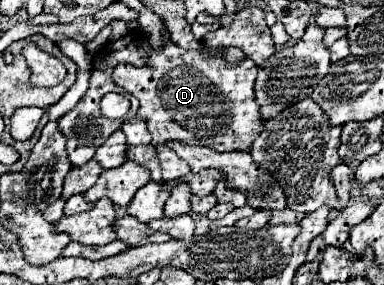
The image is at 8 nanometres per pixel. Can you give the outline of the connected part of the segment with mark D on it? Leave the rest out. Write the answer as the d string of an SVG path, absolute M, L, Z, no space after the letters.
M163 28L163 46L149 56L143 68L145 74L121 76L121 88L139 100L137 116L145 120L153 144L183 140L185 144L209 146L219 152L249 150L253 138L259 136L257 132L263 130L263 124L259 124L259 106L253 98L257 64L247 56L239 64L229 64L219 54L223 50L183 50L171 40L169 30Z

